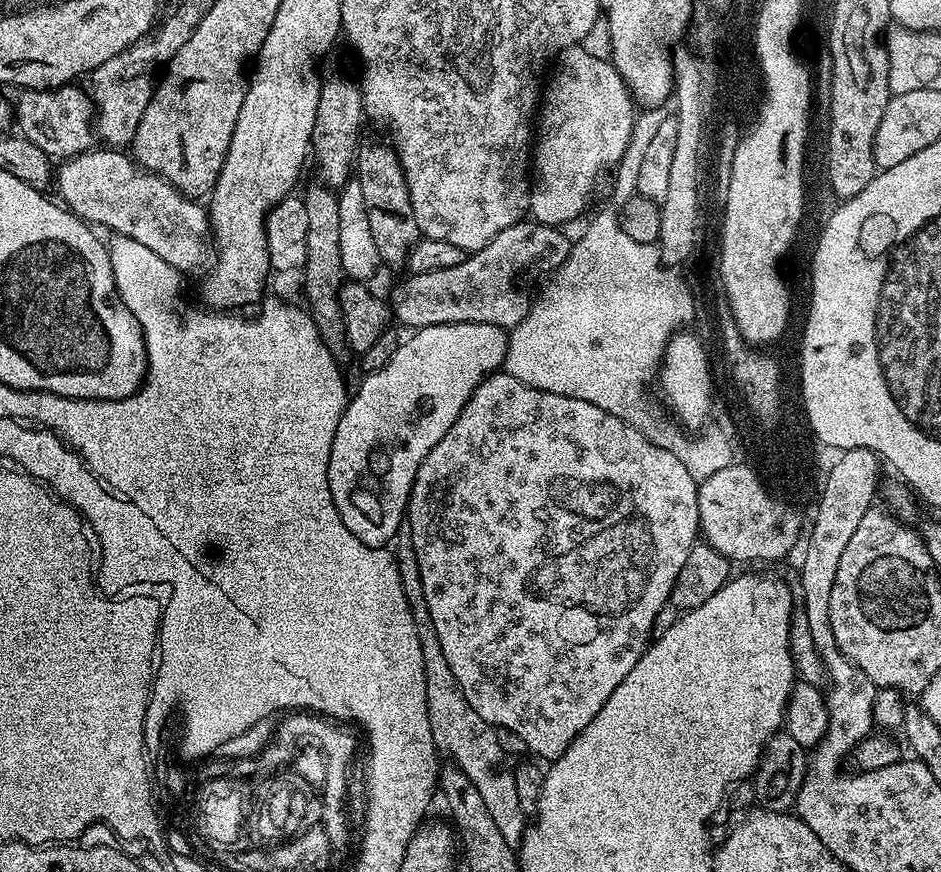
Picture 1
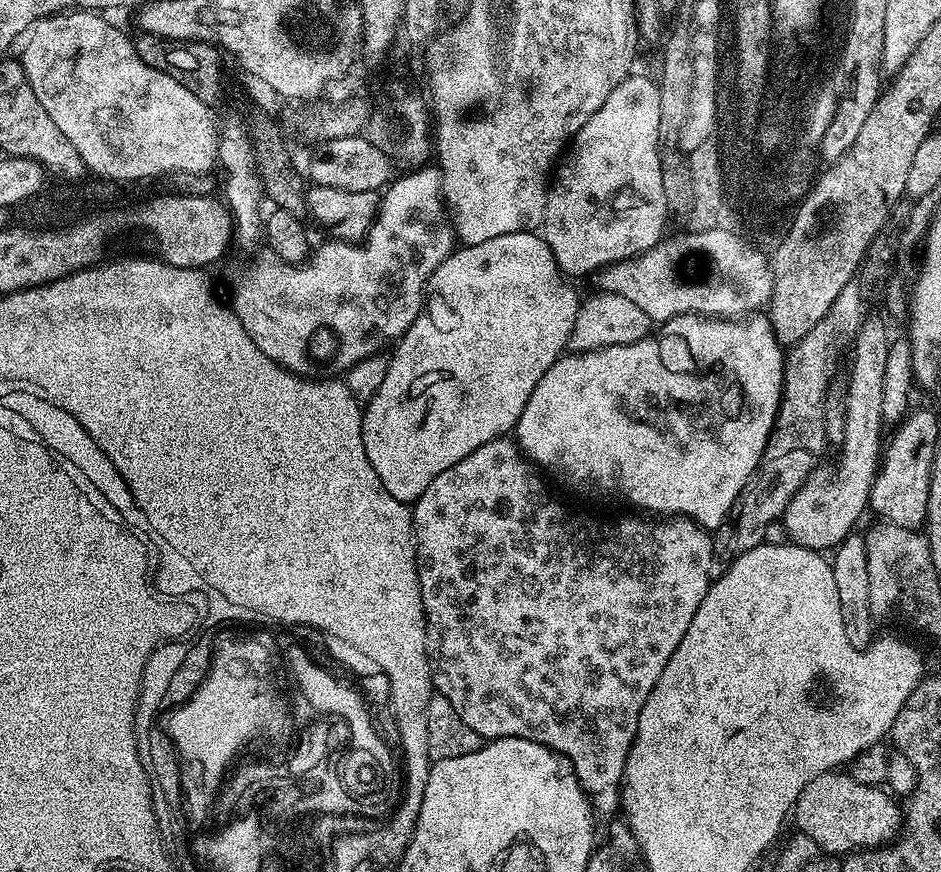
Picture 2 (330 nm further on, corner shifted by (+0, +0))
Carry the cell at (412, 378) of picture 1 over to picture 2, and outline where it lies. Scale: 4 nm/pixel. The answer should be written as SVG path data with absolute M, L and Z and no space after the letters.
M515 232L514 234L502 234L502 238L489 238L487 242L466 244L457 247L445 260L438 270L428 279L426 295L422 300L420 314L416 320L404 331L395 345L396 353L388 360L386 378L382 386L378 386L378 394L363 405L362 411L362 446L366 446L366 458L370 458L370 466L374 466L374 474L398 498L402 503L411 505L450 466L462 462L478 446L486 446L486 442L497 439L501 434L508 434L515 429L522 410L526 410L526 402L530 402L530 394L534 394L534 386L554 366L554 362L565 355L568 348L568 339L574 328L576 315L580 309L581 297L576 297L576 292L568 284L569 281L562 275L550 246L544 241L543 235L531 232Z

